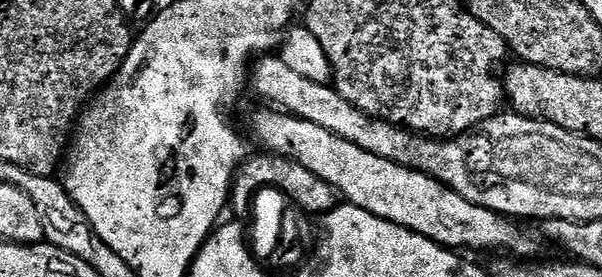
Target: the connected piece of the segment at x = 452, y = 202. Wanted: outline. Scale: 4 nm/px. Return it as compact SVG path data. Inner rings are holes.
M279 109L267 110L271 111L263 111L255 119L255 135L263 146L260 148L266 149L272 155L284 155L287 159L297 161L305 169L309 169L309 173L317 173L317 177L321 177L321 181L331 186L346 202L357 205L385 221L407 227L413 233L424 235L427 239L448 249L468 247L471 251L495 251L500 247L503 250L500 252L519 261L531 261L538 256L535 254L539 251L540 240L530 239L519 228L522 226L518 222L498 215L481 205L473 205L465 201L465 197L457 194L452 187L443 186L443 183L434 179L432 175L426 175L423 171L412 171L411 168L402 167L400 163L394 163L385 157L377 157L377 153L369 153L353 145L353 141L329 133L329 129L321 129L321 125L313 125L313 121L297 119L294 115Z

